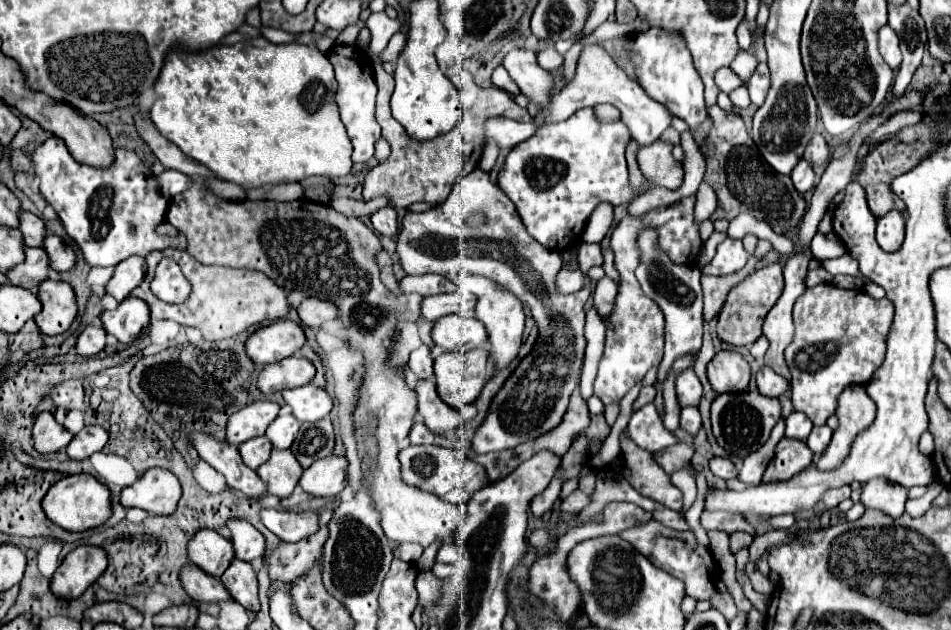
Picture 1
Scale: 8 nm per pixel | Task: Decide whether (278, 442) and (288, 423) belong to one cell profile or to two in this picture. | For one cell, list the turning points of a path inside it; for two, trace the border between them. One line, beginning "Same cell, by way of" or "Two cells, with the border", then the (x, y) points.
Same cell, by way of (279, 431)

